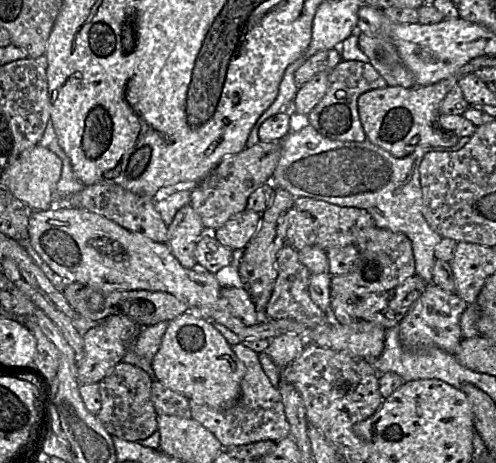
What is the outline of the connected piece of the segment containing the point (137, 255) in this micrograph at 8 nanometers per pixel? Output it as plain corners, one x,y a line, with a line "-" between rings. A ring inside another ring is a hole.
53,206
49,210
33,211
28,224
29,241
42,260
60,277
70,283
80,283
104,292
146,290
165,292
187,304
190,312
206,313
216,323
234,332
241,341
250,339
247,326
232,316
228,310
217,308
222,285
215,274
201,268
183,267
171,252
167,243
154,242
150,238
129,231
104,216
70,206

